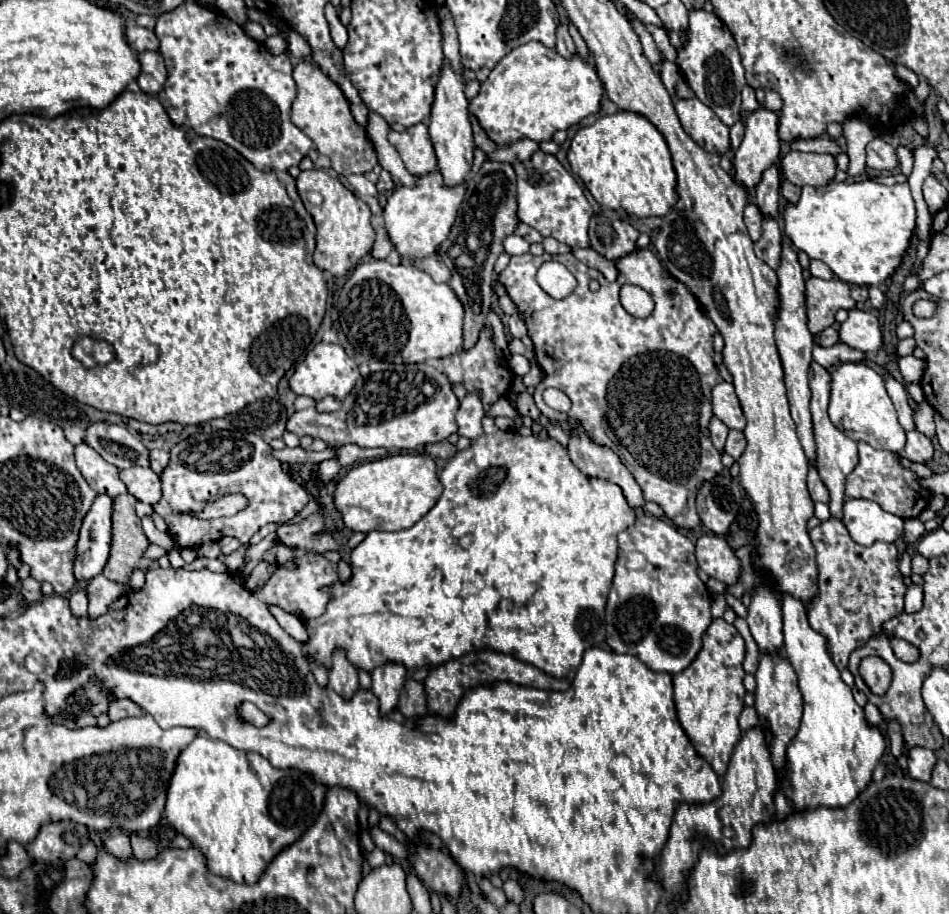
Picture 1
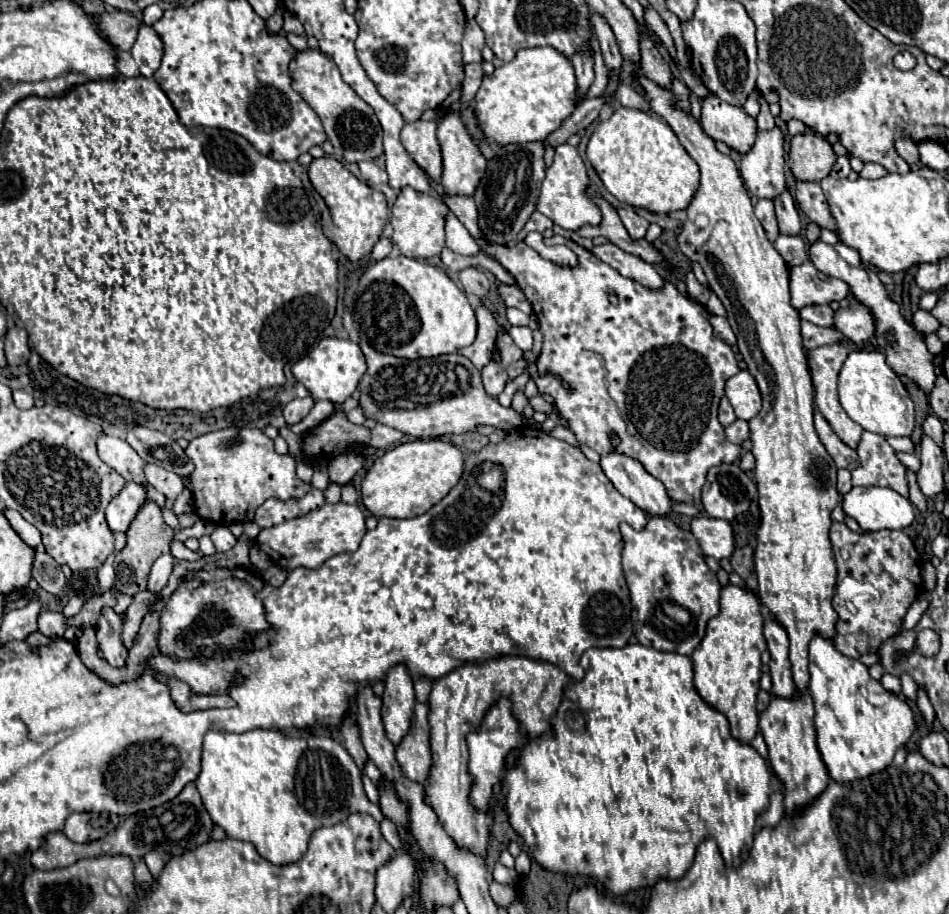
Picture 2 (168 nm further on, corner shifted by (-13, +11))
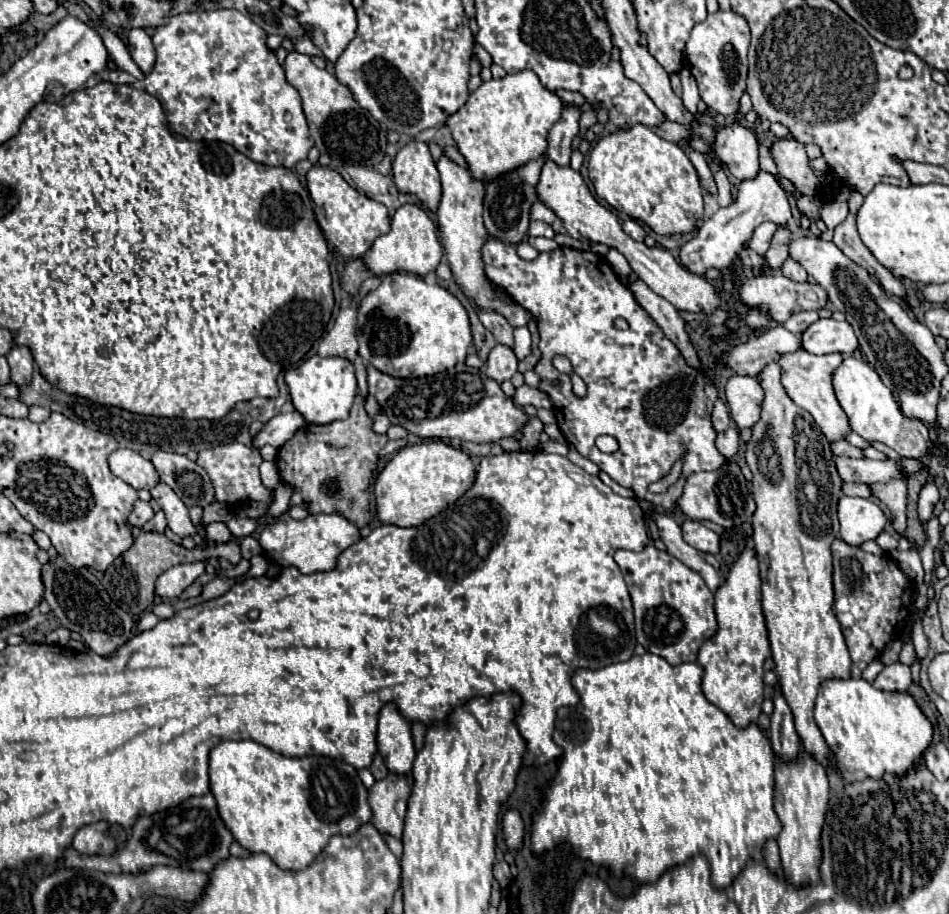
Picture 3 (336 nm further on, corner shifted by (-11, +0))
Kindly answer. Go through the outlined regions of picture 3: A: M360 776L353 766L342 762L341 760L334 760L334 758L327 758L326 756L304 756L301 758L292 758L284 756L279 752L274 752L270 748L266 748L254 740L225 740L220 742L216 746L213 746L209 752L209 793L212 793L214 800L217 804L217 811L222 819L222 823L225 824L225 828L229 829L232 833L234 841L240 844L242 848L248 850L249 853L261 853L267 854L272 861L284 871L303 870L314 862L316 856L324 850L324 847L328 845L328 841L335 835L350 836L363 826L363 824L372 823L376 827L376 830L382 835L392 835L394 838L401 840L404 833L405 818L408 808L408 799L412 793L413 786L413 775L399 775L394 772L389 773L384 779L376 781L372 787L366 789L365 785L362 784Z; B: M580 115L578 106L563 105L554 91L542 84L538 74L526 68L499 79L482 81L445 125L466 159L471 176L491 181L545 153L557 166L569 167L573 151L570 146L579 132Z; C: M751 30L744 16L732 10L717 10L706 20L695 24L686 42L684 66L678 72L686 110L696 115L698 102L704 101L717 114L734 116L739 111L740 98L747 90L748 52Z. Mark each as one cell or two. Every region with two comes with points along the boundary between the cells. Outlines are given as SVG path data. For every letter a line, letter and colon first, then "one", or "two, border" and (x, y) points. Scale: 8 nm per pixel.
A: two, border (368, 789), (367, 802), (372, 812), (371, 822)
B: two, border (563, 105), (560, 117), (551, 126), (547, 134), (546, 152)
C: two, border (685, 64), (695, 79), (699, 96), (702, 99)

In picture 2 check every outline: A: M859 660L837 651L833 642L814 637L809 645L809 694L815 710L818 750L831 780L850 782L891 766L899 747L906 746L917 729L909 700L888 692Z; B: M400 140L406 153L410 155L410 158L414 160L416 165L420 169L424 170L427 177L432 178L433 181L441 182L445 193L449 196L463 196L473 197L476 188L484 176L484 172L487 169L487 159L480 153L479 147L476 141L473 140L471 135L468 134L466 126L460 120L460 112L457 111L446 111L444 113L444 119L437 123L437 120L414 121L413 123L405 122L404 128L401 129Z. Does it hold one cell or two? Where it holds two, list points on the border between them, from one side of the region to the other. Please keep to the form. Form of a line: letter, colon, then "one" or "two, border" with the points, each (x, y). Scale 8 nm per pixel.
A: one
B: two, border (437, 123), (435, 135), (441, 153), (441, 181)

